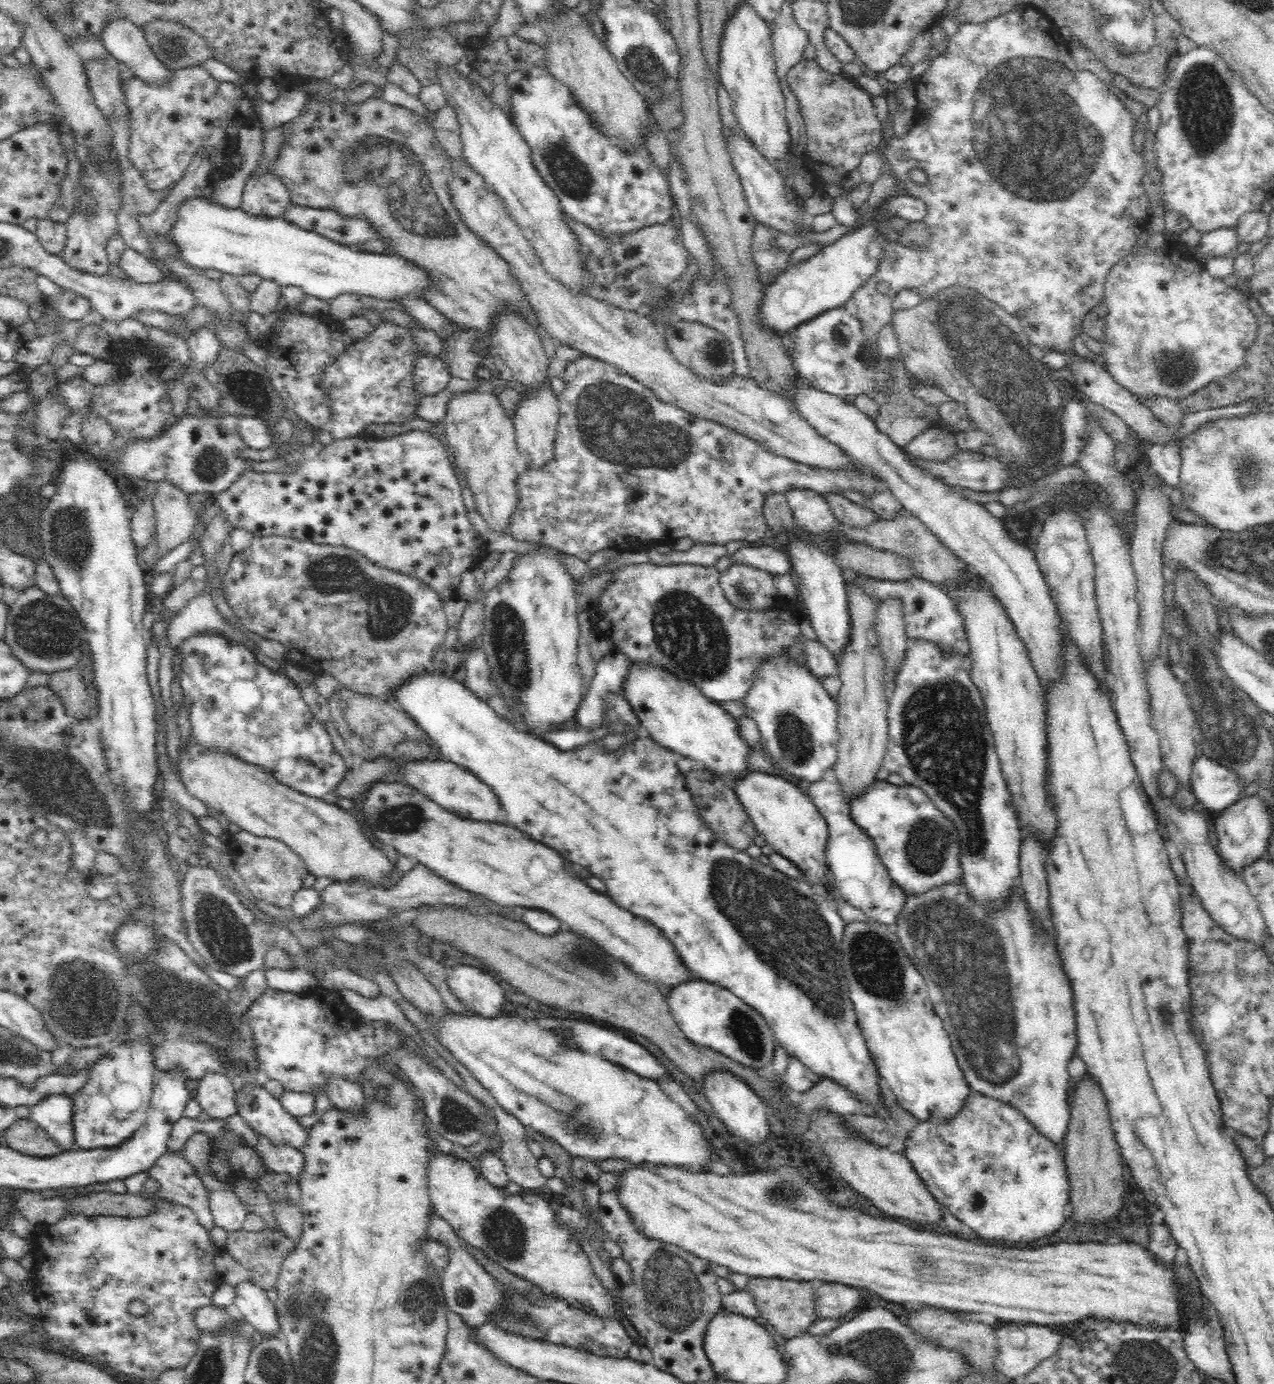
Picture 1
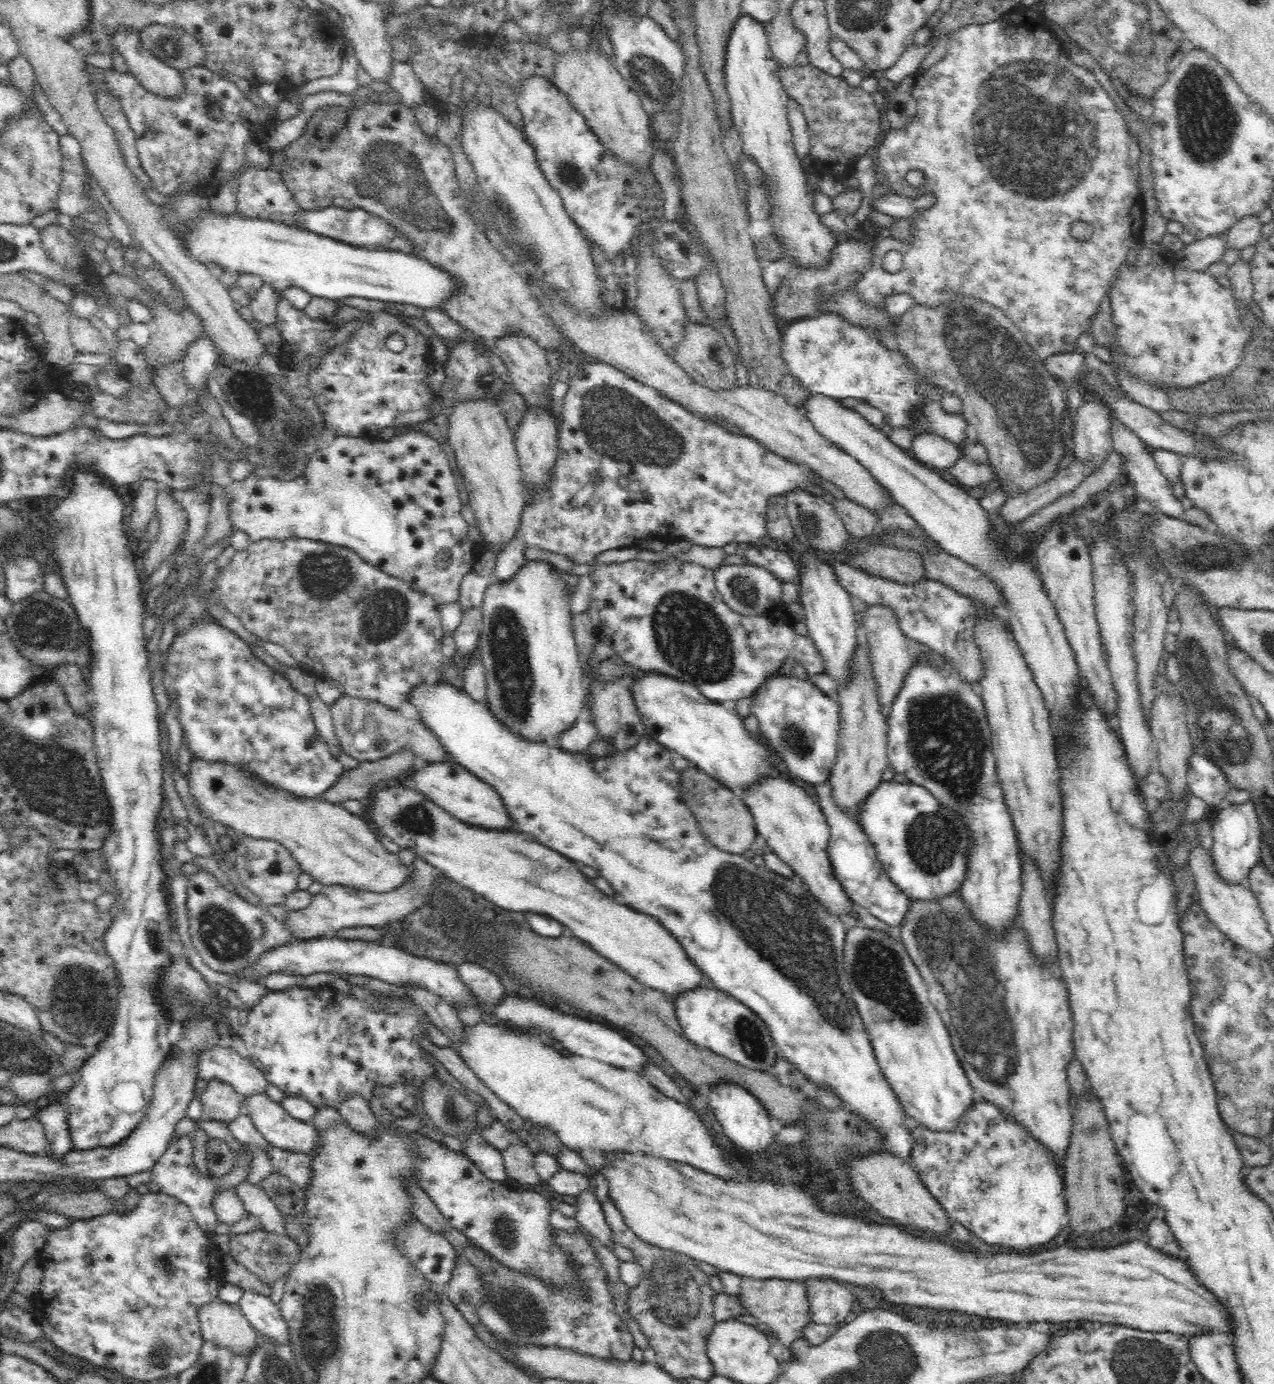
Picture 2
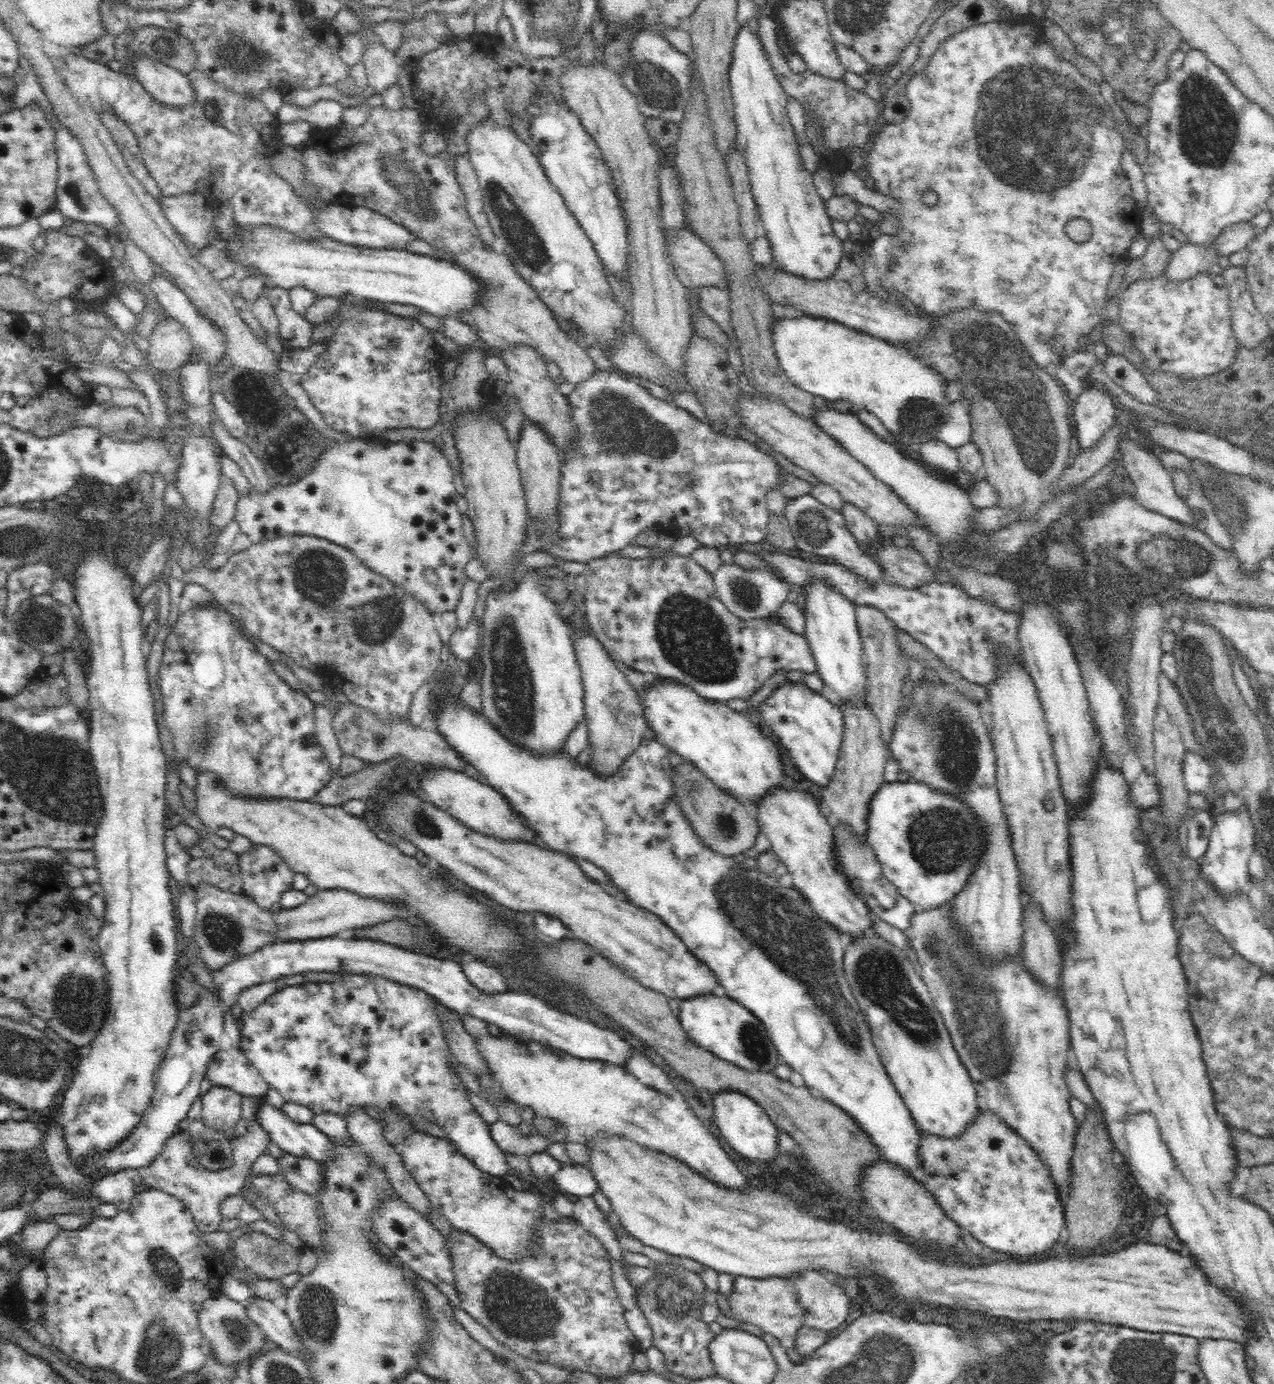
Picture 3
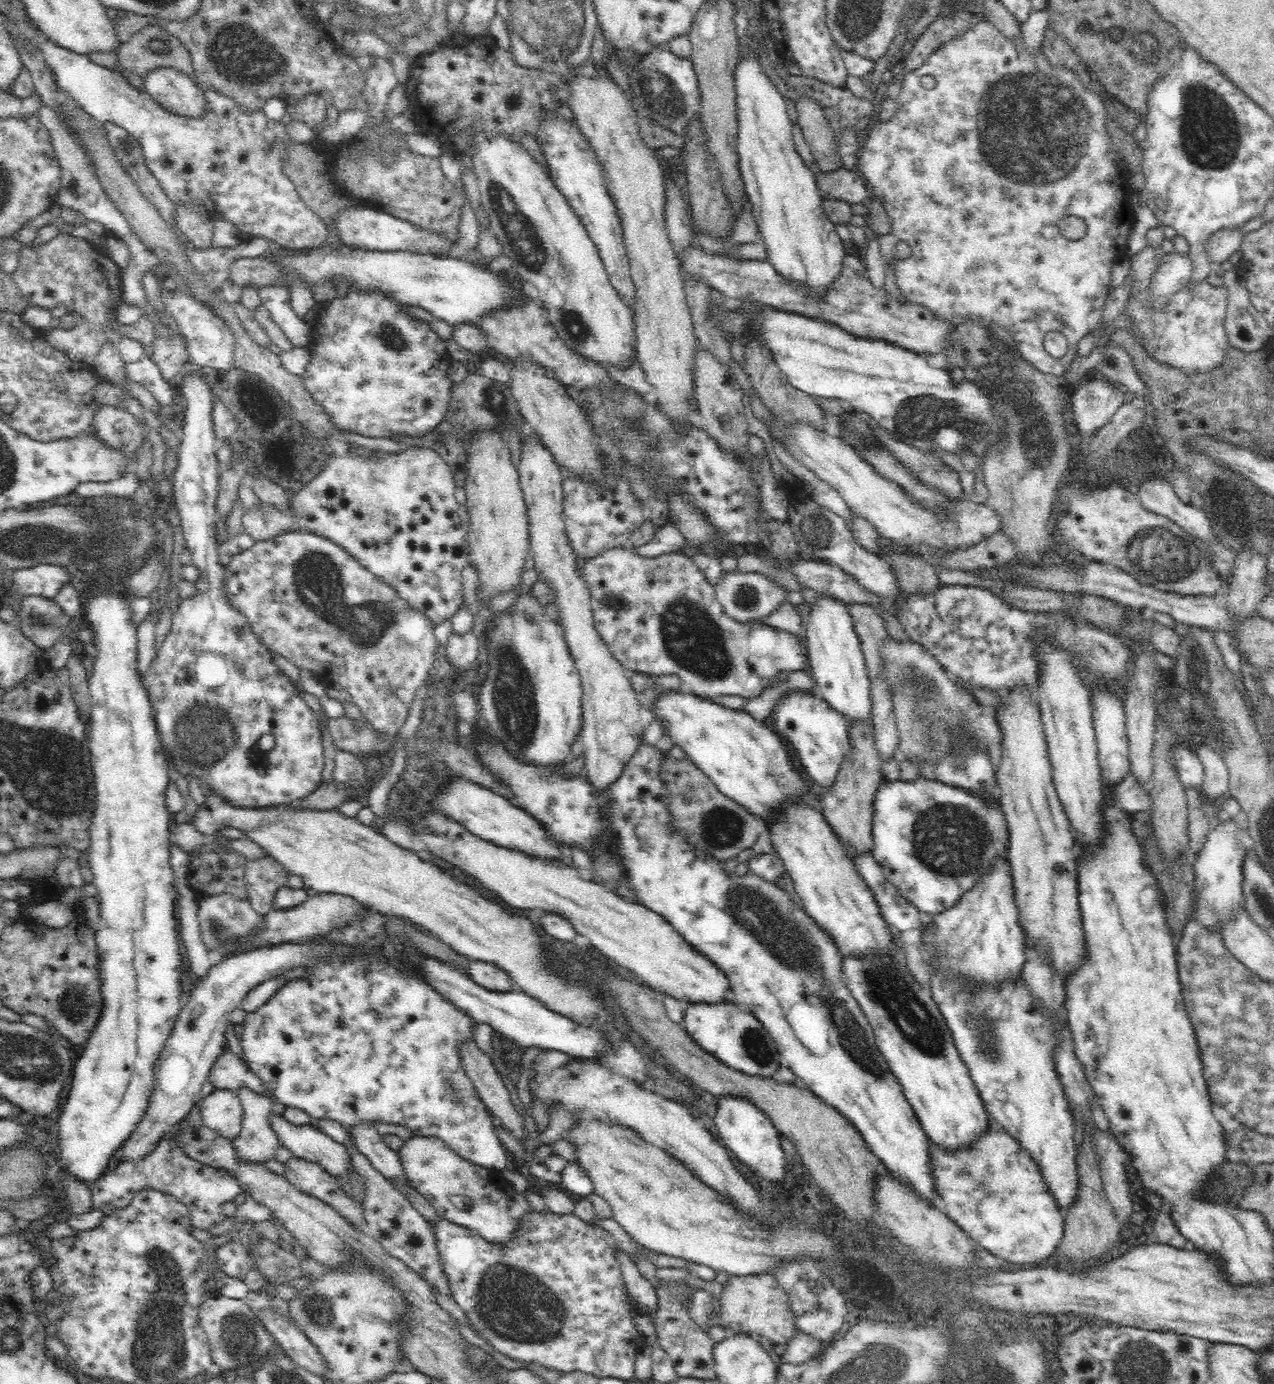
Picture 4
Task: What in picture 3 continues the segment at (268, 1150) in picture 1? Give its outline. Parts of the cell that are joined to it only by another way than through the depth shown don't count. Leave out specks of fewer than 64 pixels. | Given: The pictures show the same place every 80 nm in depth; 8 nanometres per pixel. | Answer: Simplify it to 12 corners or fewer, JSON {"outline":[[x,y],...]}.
{"outline":[[283,1152],[279,1173],[292,1186],[320,1190],[316,1160]]}

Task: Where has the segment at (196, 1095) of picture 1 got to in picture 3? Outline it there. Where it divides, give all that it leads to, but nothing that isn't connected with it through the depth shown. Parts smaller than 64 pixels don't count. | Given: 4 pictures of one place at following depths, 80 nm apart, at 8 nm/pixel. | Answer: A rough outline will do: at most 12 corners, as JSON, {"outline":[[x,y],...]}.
{"outline":[[214,1084],[202,1095],[201,1120],[231,1135],[242,1100],[229,1086]]}

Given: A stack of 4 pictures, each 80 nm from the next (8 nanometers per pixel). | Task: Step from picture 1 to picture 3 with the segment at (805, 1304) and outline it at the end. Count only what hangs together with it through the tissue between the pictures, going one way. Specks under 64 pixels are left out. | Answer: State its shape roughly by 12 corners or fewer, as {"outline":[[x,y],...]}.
{"outline":[[736,1277],[736,1319],[774,1335],[792,1362],[808,1312],[791,1279]]}

